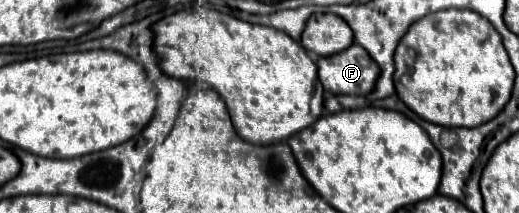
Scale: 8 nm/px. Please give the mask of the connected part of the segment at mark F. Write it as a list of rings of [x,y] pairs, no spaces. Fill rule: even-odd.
[[[359,46],[317,60],[317,72],[323,88],[331,94],[361,94],[367,96],[379,76],[379,66]]]

